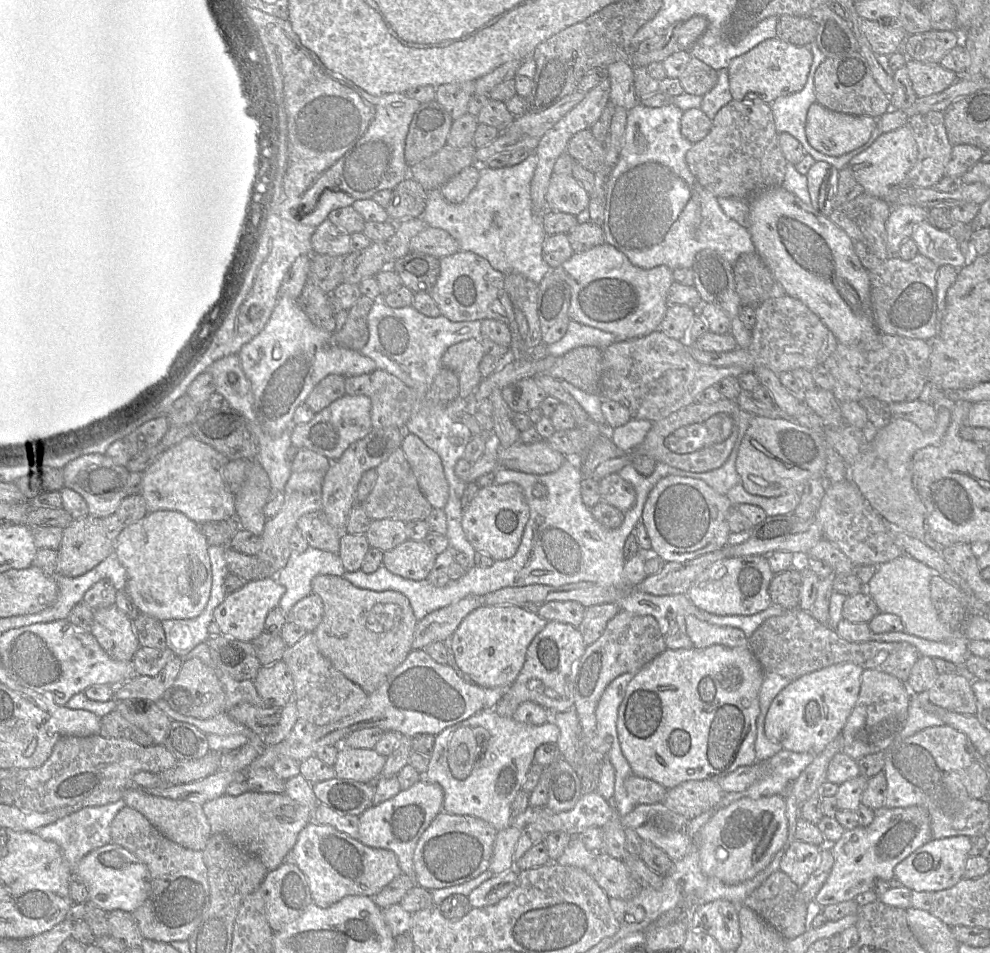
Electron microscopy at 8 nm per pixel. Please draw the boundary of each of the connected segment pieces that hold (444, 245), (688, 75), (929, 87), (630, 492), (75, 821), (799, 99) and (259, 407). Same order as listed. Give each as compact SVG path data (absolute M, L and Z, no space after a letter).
M426 227L410 241L410 252L422 252L439 259L460 251L457 240L447 231Z
M691 57L691 61L678 79L685 93L703 96L716 85L718 75L715 69Z
M907 60L905 64L918 98L938 94L950 87L959 77L956 72L939 64Z
M611 473L599 480L601 500L622 513L629 511L636 502L636 491L632 484L618 473Z
M124 799L103 806L85 807L52 824L38 829L35 833L42 839L57 843L73 872L80 860L91 851L111 843L111 824L120 810L126 806Z
M816 42L811 43L808 47L813 55L813 61L810 67L809 75L806 81L806 84L804 88L796 93L780 97L776 99L774 102L772 102L770 105L775 127L777 132L780 133L789 133L794 138L796 138L801 145L803 146L805 152L809 155L811 155L817 162L826 162L833 167L835 167L838 170L842 170L843 168L848 166L849 161L855 157L856 155L860 154L861 152L865 151L868 147L870 147L876 139L882 134L879 128L876 126L875 129L872 131L872 135L870 139L861 147L844 154L842 156L838 157L832 157L825 154L820 153L819 151L815 150L810 143L807 140L806 132L805 132L805 126L806 126L806 119L807 119L807 112L809 107L816 102L816 96L815 96L815 87L814 87L814 74L819 67L819 65L826 59L826 56L820 51L818 48Z
M279 296L263 330L241 348L238 356L251 383L254 410L261 428L270 436L279 437L294 425L295 409L327 375L357 376L377 368L360 351L337 346L332 334L313 324L298 300Z

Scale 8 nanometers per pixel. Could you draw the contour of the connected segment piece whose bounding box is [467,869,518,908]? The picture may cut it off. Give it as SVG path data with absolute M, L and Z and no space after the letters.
M517 869L494 875L471 891L467 896L469 903L473 908L494 905L509 895L516 887L517 881Z

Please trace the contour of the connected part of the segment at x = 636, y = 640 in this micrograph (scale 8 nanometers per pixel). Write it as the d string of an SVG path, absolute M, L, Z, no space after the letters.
M620 610L609 622L603 634L586 647L574 667L573 694L583 738L591 738L596 731L595 710L605 688L619 675L637 673L667 649L658 622L651 615L636 615Z

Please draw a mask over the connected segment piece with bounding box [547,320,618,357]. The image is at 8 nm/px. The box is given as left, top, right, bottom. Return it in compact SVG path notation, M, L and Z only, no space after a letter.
M570 320L564 336L557 342L547 345L547 352L559 357L579 346L603 349L616 341L617 337L610 332Z

